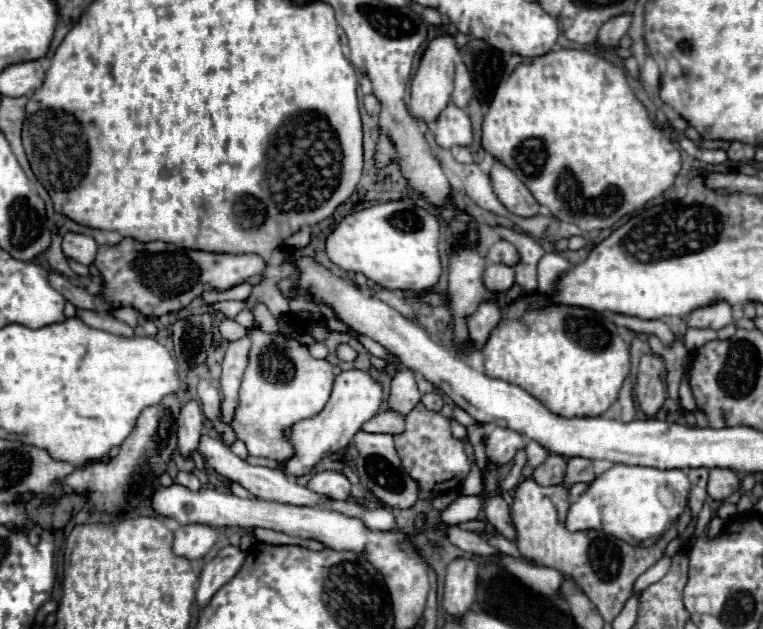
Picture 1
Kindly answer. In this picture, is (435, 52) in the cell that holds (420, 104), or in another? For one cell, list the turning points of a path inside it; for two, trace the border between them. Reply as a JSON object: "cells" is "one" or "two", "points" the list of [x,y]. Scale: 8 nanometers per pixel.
{"cells":"one","points":[[424,78]]}

